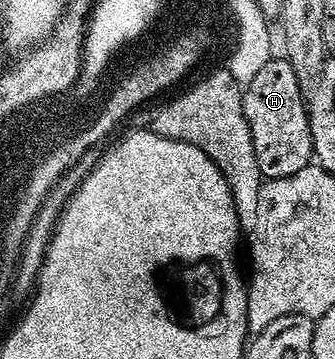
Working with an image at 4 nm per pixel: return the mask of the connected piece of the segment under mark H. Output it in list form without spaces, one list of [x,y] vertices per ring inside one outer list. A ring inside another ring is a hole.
[[[273,56],[264,64],[242,90],[242,112],[246,112],[246,124],[250,124],[250,136],[254,140],[254,156],[258,156],[260,177],[281,178],[302,172],[313,161],[310,120],[305,93],[290,68],[288,59]]]

